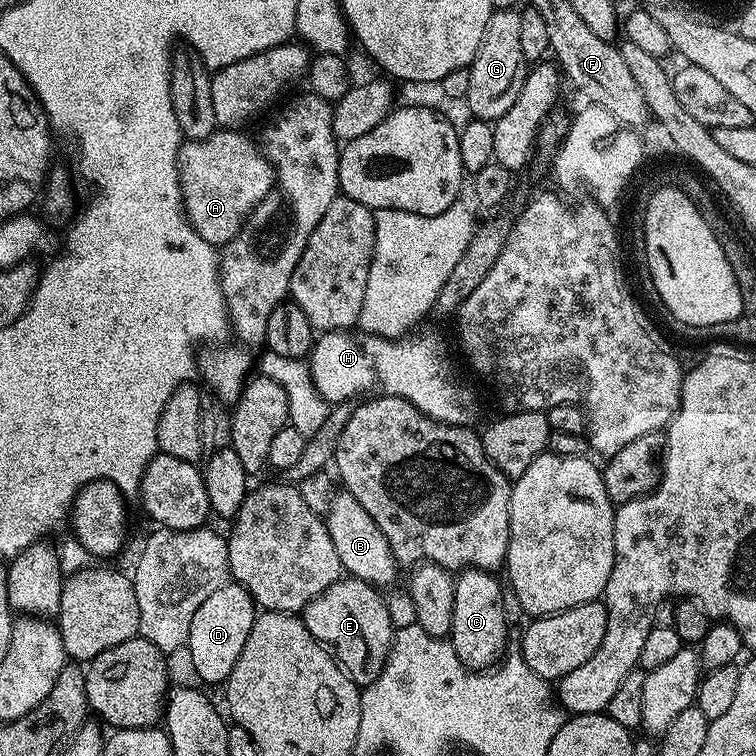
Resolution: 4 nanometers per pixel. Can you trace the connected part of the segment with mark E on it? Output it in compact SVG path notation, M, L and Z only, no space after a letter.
M341 578L336 580L326 590L322 590L322 594L315 596L304 607L302 619L306 630L310 630L310 634L314 634L316 641L327 647L328 651L336 657L336 663L357 684L361 686L373 684L380 677L380 671L384 668L384 663L388 660L388 651L392 645L394 629L392 627L387 599L373 585L355 578Z

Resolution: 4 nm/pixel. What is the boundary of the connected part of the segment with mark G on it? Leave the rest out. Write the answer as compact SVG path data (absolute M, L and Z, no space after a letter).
M512 8L495 9L486 22L481 45L468 68L470 90L466 105L472 111L471 115L477 120L489 122L502 118L502 114L514 106L514 98L518 98L518 90L522 90L522 82L529 71L529 61L522 54L520 12Z

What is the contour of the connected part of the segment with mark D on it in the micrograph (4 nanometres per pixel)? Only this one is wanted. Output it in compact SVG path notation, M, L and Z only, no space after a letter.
M235 582L219 587L195 610L189 626L186 653L192 659L193 670L206 683L223 685L227 681L234 670L234 662L238 662L238 654L242 654L242 646L246 646L246 638L250 638L257 615L258 606L252 601L251 594Z

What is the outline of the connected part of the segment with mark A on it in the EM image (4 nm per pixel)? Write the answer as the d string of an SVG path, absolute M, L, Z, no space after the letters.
M217 130L204 140L181 143L178 166L180 167L180 189L184 195L184 211L198 234L213 246L230 243L248 221L248 215L260 205L262 198L272 188L274 173L272 163L264 156L255 139L240 130Z

